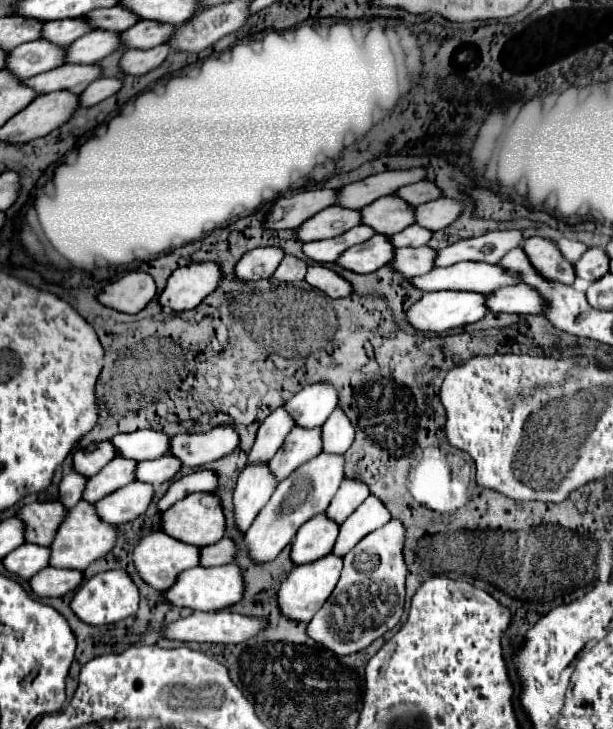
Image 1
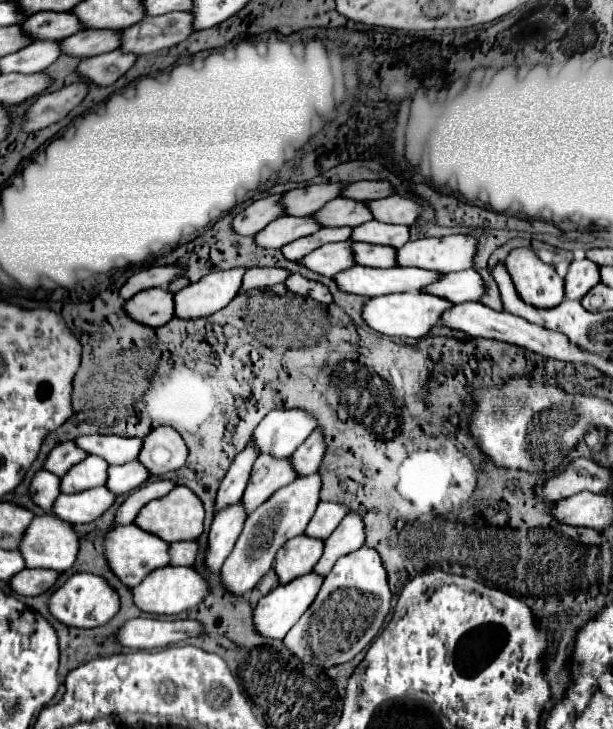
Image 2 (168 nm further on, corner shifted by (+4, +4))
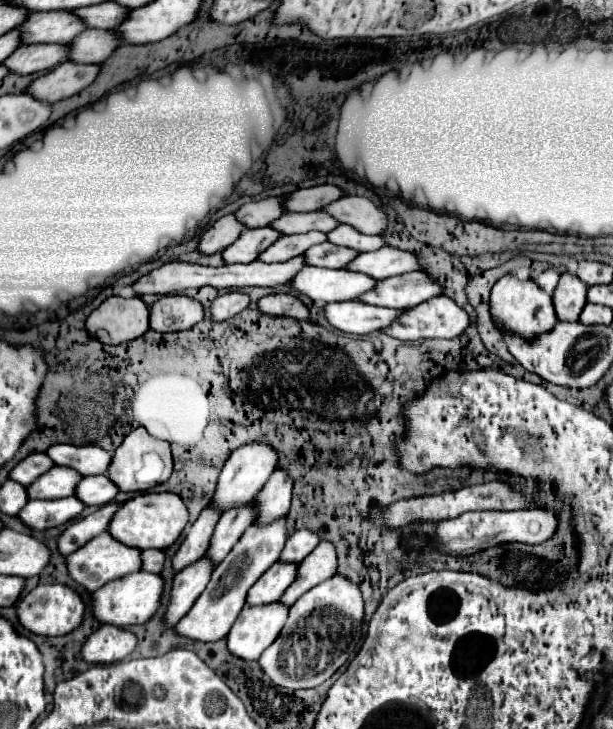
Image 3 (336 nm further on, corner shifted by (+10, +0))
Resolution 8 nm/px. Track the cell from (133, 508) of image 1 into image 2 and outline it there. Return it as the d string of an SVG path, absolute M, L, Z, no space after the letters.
M95 487L87 489L83 493L73 493L73 495L59 495L55 499L55 509L53 513L67 521L67 523L91 523L97 517L103 515L115 501L115 495L105 489L105 487Z

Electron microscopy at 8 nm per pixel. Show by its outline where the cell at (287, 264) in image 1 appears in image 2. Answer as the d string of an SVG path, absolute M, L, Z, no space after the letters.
M249 269L243 275L243 285L237 295L249 293L251 289L261 289L261 287L273 287L275 283L283 283L289 277L285 269Z

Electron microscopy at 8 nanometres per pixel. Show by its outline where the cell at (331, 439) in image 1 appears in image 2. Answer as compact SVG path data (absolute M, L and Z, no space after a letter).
M315 429L307 437L307 441L303 441L303 445L299 445L299 449L291 455L291 467L295 469L297 477L305 477L305 475L315 473L319 469L323 453L325 453L323 433L319 429Z

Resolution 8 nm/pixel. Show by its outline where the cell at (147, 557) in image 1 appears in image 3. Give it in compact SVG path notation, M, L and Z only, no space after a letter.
M101 533L101 535L97 535L93 541L85 543L81 549L77 549L77 553L67 555L69 575L71 575L77 583L81 583L85 589L89 589L89 591L101 589L101 587L107 585L109 581L115 581L115 579L121 579L121 577L125 577L125 575L131 575L131 573L141 571L141 563L143 563L143 559L141 559L141 549L123 545L123 543L117 541L111 533Z

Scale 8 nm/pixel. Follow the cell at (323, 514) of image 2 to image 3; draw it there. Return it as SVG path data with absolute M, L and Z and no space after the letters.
M311 529L295 531L281 553L281 561L303 561L319 545L319 541L319 533L313 533Z

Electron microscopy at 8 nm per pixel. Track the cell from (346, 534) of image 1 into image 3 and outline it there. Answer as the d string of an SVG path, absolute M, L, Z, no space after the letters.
M321 541L313 549L313 553L309 553L309 557L301 561L301 569L297 571L297 581L293 581L293 585L285 591L281 599L285 601L285 605L293 605L303 593L313 589L321 581L333 577L337 573L337 567L339 561L335 545L331 541Z

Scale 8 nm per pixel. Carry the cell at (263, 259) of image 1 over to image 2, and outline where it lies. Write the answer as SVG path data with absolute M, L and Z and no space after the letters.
M245 269L213 271L199 283L183 287L173 295L175 317L179 319L199 319L209 317L223 309L239 291Z

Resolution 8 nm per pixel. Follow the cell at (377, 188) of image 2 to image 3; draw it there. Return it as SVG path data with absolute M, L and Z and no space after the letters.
M319 185L319 187L299 189L289 195L287 211L317 211L341 197L345 197L345 193L335 185Z

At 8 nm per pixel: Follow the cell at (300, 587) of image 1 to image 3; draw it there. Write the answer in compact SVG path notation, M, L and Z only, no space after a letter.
M275 601L245 607L227 635L229 651L235 657L255 661L279 637L289 617L289 605Z

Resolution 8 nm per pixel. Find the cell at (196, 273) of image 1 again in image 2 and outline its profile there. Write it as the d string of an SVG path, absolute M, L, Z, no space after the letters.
M145 289L127 301L123 311L133 321L155 329L173 319L173 295L165 289Z

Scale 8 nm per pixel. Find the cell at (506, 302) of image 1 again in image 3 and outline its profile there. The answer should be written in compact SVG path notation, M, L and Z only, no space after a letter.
M413 271L379 281L379 287L365 293L361 301L385 307L415 307L423 301L443 295L443 287L427 273Z

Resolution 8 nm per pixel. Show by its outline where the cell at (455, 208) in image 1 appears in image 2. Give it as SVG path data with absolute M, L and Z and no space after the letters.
M391 195L375 201L365 201L367 209L371 209L371 215L375 221L381 223L395 223L395 225L411 225L421 213L421 207L407 197Z

